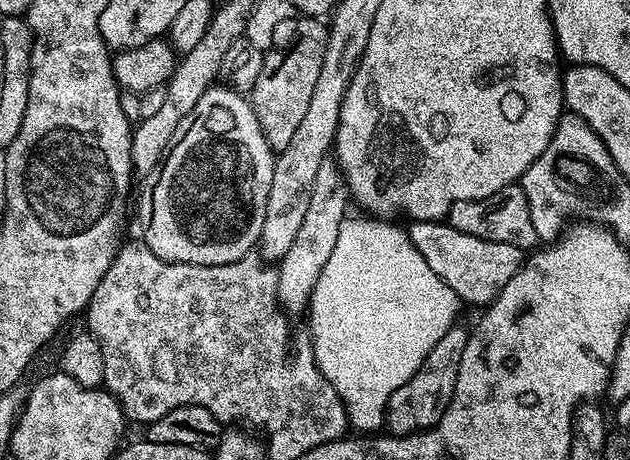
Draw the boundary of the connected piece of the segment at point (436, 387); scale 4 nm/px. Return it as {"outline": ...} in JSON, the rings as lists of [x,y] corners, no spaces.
{"outline":[[[461,323],[452,325],[443,335],[443,339],[439,339],[439,343],[431,347],[419,371],[415,371],[415,375],[411,375],[411,379],[407,379],[407,383],[403,383],[403,387],[399,387],[399,391],[395,391],[391,399],[387,399],[384,428],[392,436],[405,437],[408,433],[422,433],[424,429],[430,429],[439,423],[439,419],[443,419],[453,398],[459,375],[459,359],[463,359],[463,347],[469,334],[470,330],[464,329]]]}

